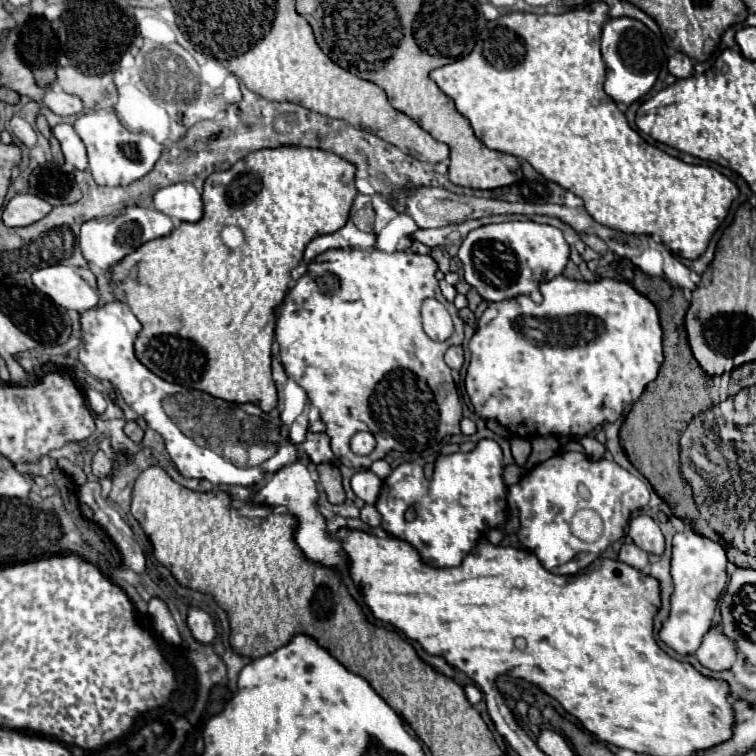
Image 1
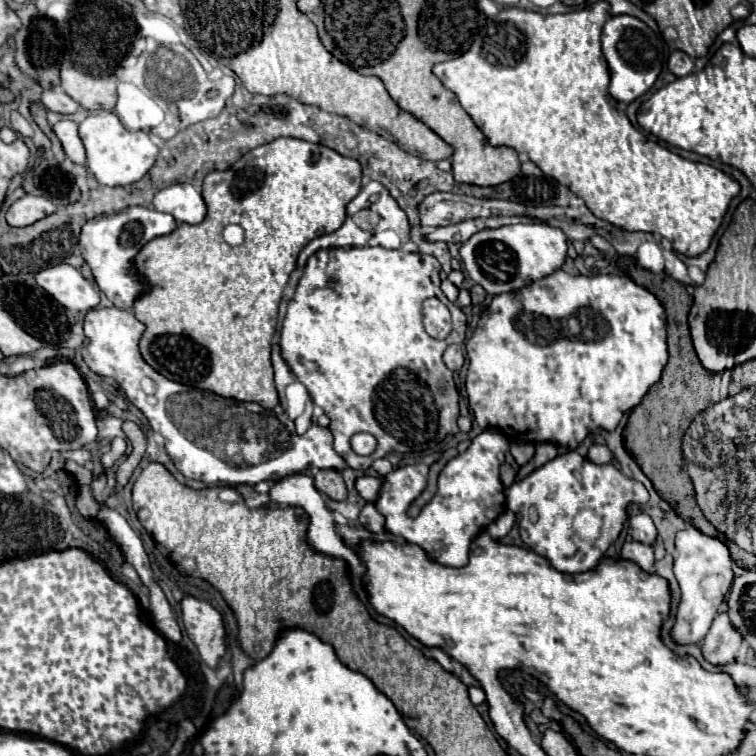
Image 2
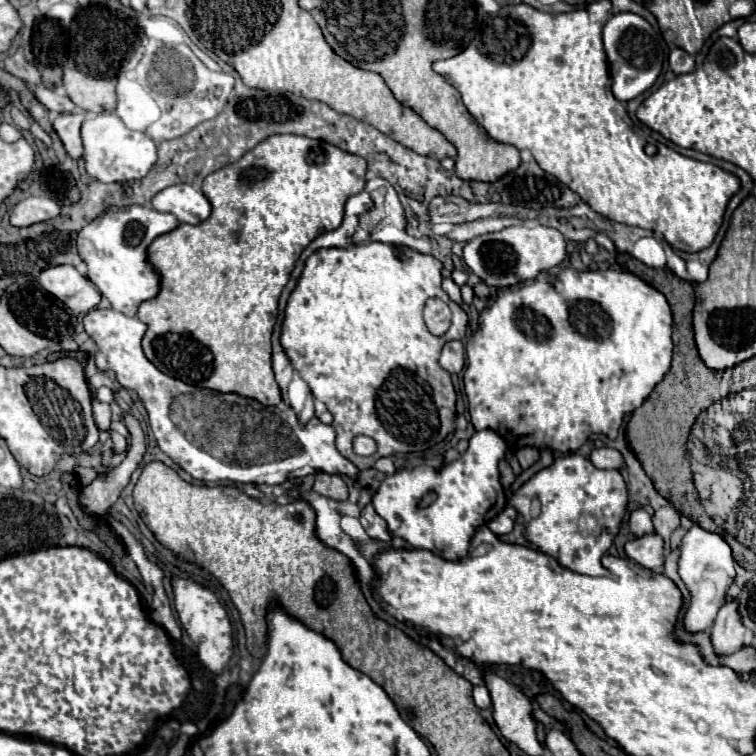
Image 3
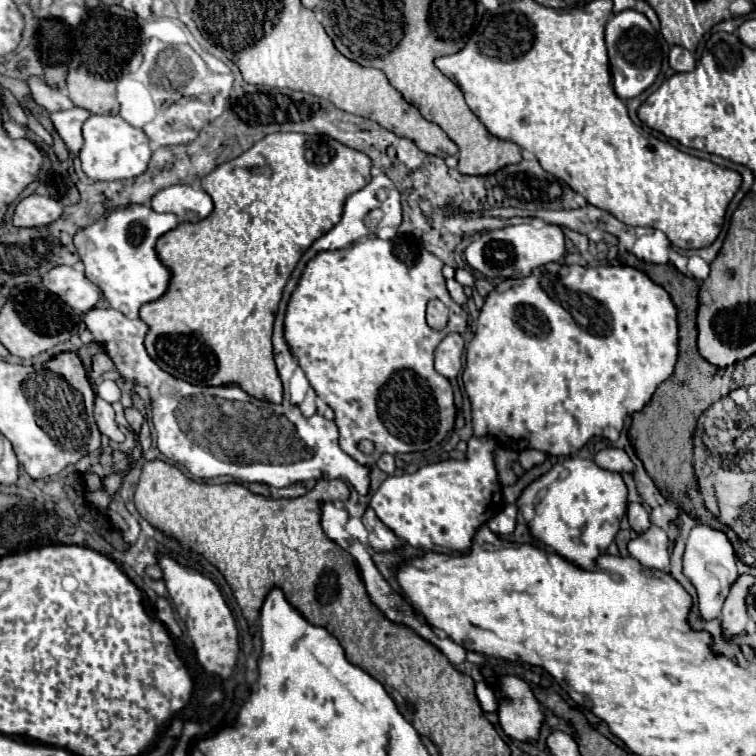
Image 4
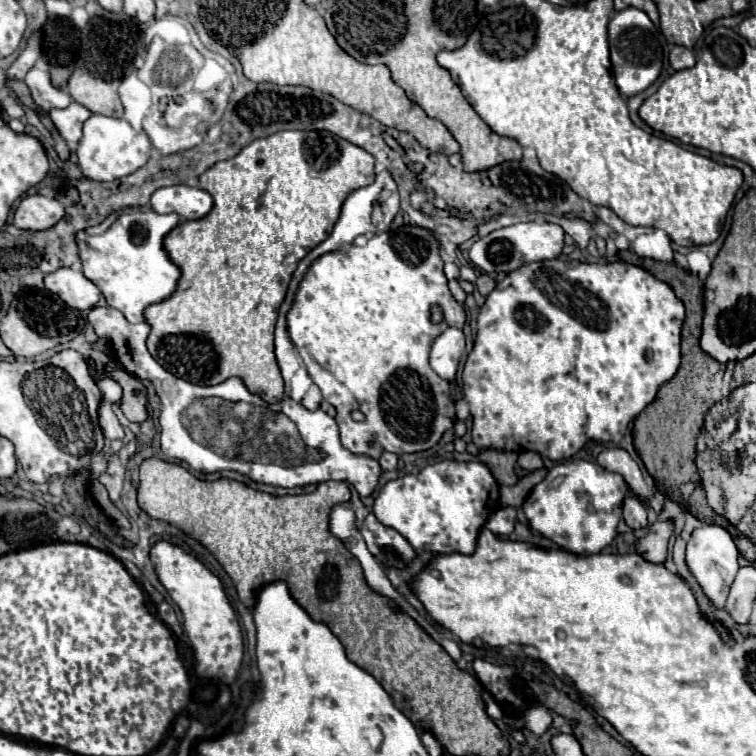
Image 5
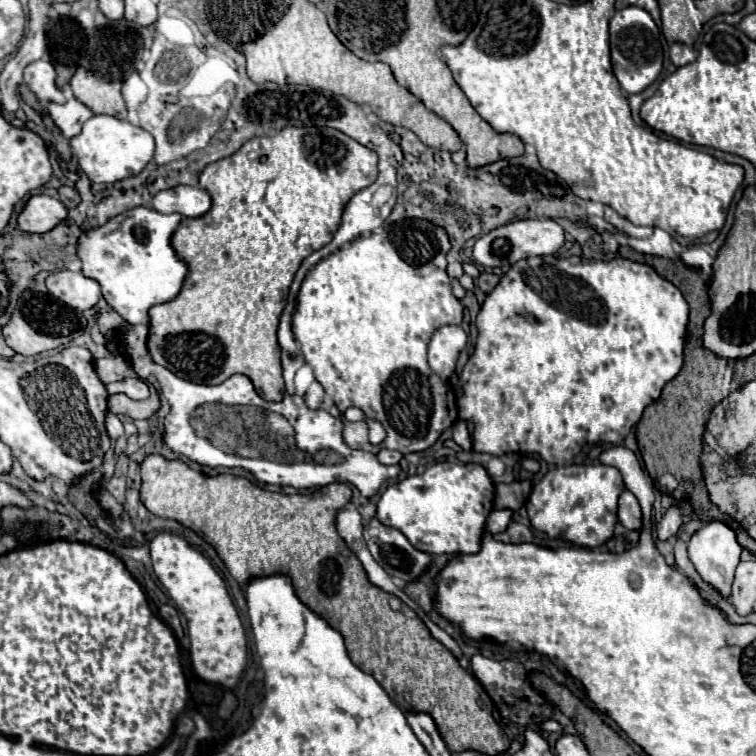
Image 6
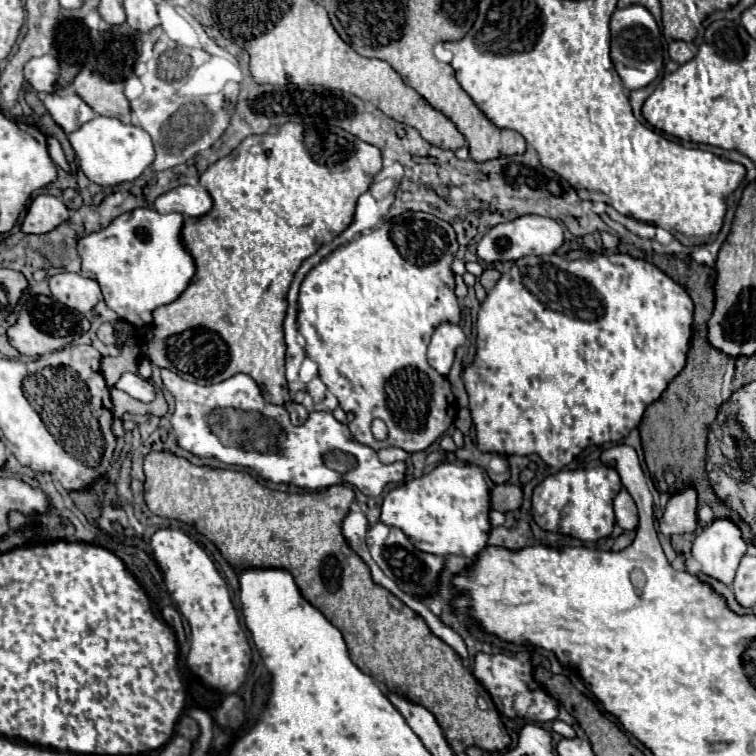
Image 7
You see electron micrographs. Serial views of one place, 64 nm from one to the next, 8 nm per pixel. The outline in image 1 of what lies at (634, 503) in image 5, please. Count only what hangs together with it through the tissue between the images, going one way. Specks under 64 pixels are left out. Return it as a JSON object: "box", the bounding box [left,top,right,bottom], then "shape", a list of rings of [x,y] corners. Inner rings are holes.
{"box":[628,516,664,556],"shape":[[[636,516],[630,522],[628,536],[634,540],[638,548],[642,548],[648,554],[662,556],[664,554],[664,536],[658,528],[658,524],[650,516]]]}

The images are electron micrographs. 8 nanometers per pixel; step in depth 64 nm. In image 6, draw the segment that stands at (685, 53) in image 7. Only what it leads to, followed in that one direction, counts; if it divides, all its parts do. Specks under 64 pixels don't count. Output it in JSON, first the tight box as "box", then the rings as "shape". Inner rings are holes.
{"box":[670,44,696,68],"shape":[[[674,44],[674,46],[670,48],[670,60],[672,60],[674,66],[680,68],[680,66],[686,66],[686,64],[694,62],[694,60],[696,60],[696,54],[694,54],[692,48],[688,48],[688,46],[684,46],[684,44]]]}

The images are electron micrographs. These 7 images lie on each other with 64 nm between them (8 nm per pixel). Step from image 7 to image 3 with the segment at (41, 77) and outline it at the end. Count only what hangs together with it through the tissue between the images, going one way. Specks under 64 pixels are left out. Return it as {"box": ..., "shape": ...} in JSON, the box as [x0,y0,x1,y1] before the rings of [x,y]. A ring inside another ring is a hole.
{"box":[34,84,76,114],"shape":[[[42,84],[34,90],[34,94],[36,94],[38,102],[42,102],[42,104],[44,104],[48,110],[52,110],[52,112],[66,114],[66,112],[76,110],[76,104],[74,104],[70,98],[66,98],[66,94],[60,94],[60,92],[56,92],[56,90],[50,90],[50,88],[42,86]]]}

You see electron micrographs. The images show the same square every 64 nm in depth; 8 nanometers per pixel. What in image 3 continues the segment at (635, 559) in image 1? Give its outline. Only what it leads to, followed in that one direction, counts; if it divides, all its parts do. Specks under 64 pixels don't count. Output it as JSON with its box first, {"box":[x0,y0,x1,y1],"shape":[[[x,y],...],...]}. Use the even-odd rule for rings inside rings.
{"box":[624,534,664,572],"shape":[[[650,534],[650,536],[642,536],[626,542],[624,552],[628,558],[636,560],[642,568],[662,572],[662,564],[664,564],[662,546],[664,546],[664,540],[658,534]]]}

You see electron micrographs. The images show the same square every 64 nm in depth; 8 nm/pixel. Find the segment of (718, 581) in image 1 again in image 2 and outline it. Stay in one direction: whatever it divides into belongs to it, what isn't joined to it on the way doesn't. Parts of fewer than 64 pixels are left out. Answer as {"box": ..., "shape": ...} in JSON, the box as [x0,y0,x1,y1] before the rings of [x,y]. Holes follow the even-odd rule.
{"box":[670,526,734,644],"shape":[[[688,526],[686,530],[676,534],[676,554],[674,554],[674,576],[680,584],[680,602],[676,608],[676,620],[670,630],[670,636],[676,644],[698,644],[716,612],[718,606],[724,602],[724,596],[730,590],[734,572],[732,572],[732,560],[728,554],[726,544],[722,544],[718,538],[710,538],[702,532],[698,532],[694,526]]]}

